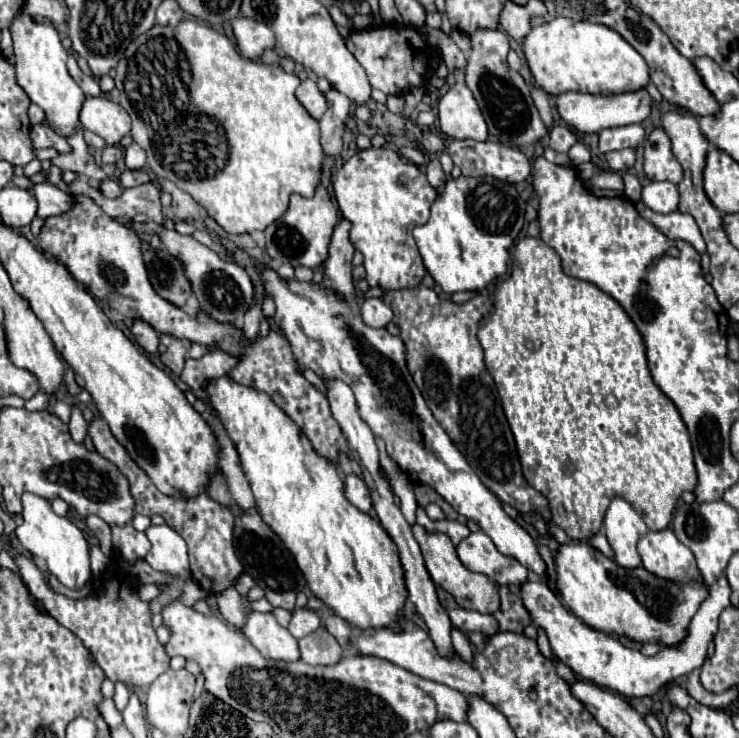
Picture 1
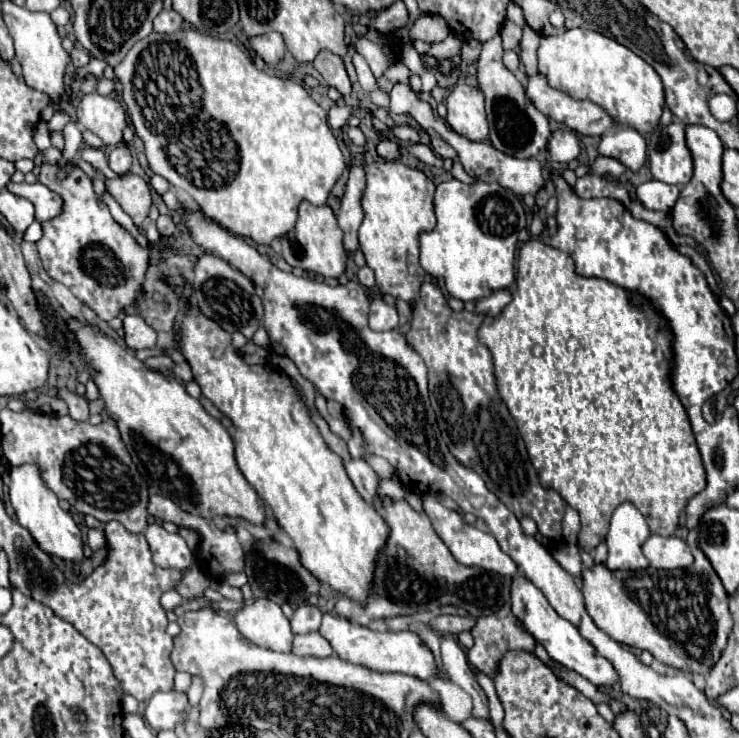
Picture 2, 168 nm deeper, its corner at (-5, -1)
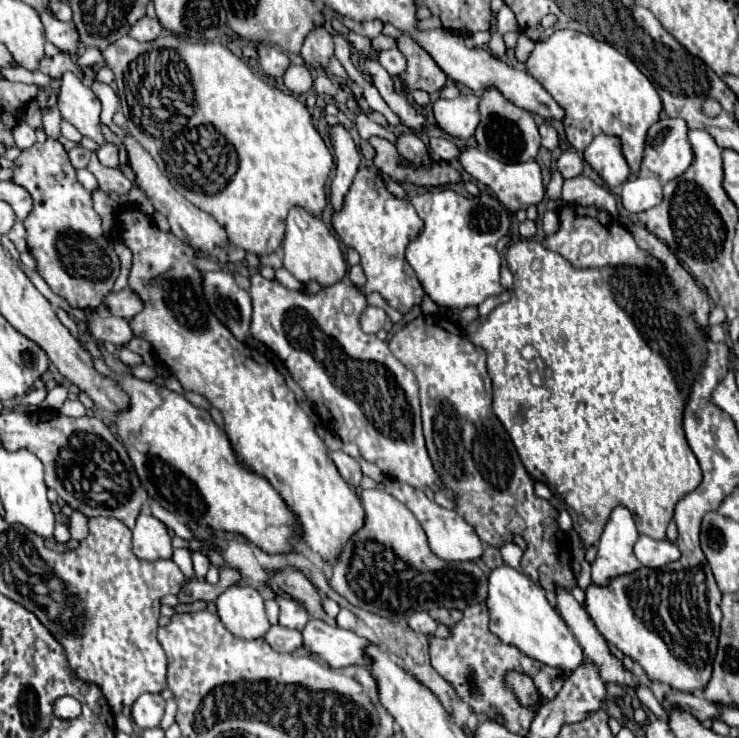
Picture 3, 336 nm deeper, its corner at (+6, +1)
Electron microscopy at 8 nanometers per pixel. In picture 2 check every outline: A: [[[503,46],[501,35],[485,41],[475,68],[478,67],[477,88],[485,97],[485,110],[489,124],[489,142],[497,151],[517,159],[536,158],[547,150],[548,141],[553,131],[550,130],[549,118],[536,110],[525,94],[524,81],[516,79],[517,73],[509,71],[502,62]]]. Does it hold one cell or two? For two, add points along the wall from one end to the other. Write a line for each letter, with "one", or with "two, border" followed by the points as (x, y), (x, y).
A: one

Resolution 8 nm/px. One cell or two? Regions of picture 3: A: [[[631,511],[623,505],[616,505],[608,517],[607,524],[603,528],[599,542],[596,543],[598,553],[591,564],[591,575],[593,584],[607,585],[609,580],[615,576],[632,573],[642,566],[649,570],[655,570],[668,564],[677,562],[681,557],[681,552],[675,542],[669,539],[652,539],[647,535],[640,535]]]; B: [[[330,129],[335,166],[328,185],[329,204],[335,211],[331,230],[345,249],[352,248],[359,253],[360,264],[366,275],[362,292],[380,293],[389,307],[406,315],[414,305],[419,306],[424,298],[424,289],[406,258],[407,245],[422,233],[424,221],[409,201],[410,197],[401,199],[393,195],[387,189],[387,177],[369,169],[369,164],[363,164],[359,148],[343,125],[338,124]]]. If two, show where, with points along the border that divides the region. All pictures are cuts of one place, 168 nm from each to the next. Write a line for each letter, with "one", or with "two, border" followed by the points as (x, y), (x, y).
A: two, border (639, 534), (633, 546), (633, 554), (642, 565)
B: two, border (363, 164), (357, 170), (348, 190), (344, 194), (341, 208), (335, 212)

